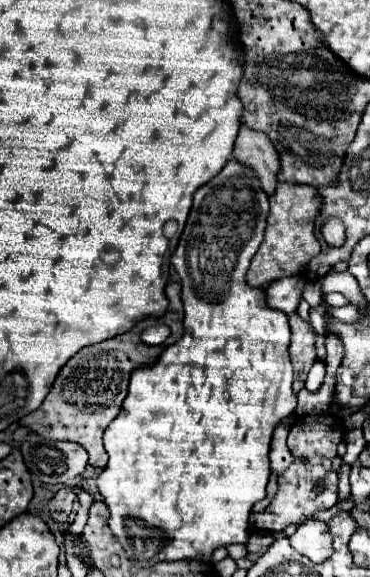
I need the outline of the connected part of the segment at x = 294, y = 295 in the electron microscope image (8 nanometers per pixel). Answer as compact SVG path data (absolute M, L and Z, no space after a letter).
M291 275L283 277L279 281L273 281L267 285L267 305L273 309L279 309L287 315L297 311L297 305L301 301L301 293L307 279L303 275Z

